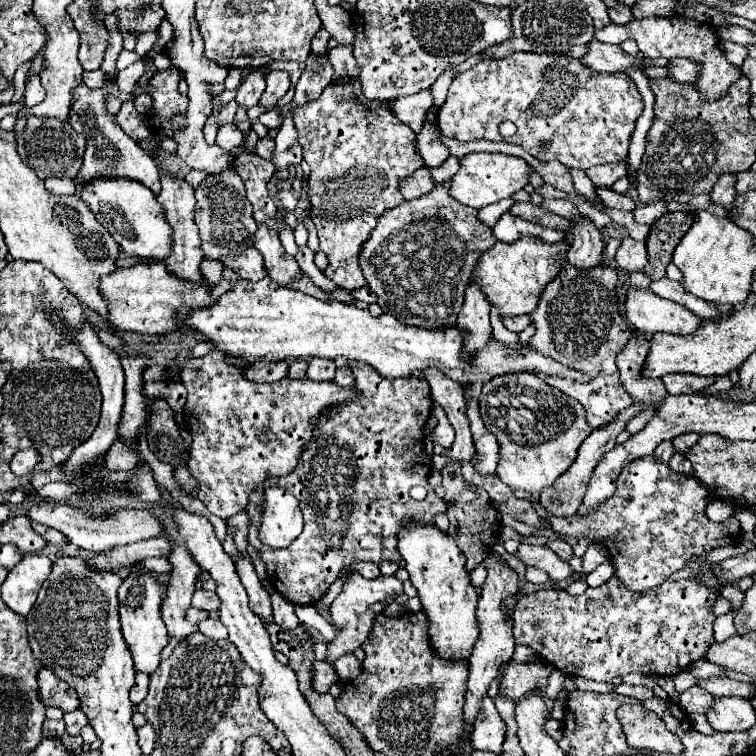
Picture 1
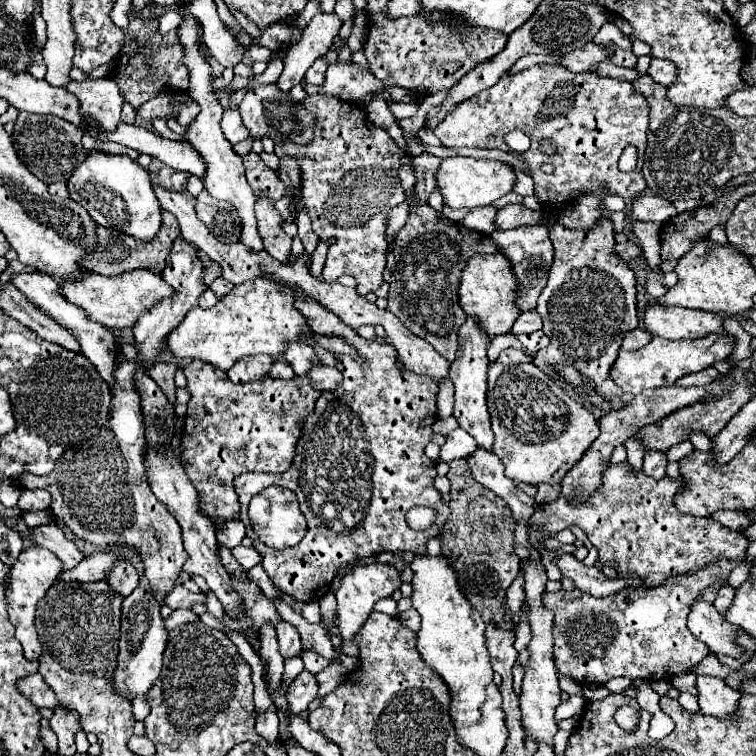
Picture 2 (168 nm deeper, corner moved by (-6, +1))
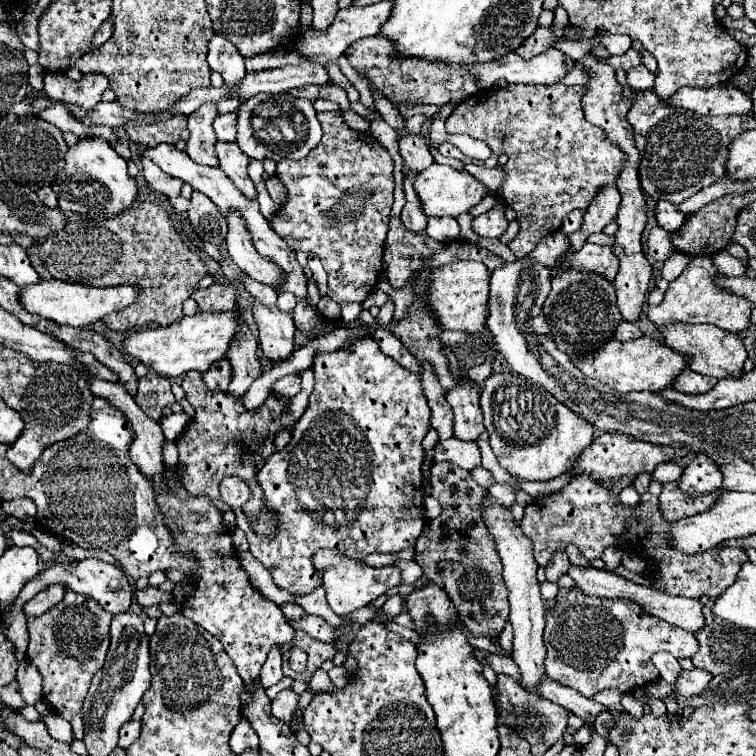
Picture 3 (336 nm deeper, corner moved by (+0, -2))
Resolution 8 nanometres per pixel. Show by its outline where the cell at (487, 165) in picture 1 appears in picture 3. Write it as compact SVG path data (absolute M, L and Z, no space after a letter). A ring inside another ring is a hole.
M432 163L428 169L418 173L414 181L414 189L428 217L458 217L460 213L470 211L490 193L490 189L468 171L458 171L450 165L438 165L438 163Z

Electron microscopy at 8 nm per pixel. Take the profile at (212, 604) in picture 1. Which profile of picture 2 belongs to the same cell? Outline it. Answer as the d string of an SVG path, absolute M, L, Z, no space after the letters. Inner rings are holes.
M174 586L172 592L166 596L166 604L176 610L176 608L190 608L192 604L204 604L204 594L198 592L188 592L184 586Z

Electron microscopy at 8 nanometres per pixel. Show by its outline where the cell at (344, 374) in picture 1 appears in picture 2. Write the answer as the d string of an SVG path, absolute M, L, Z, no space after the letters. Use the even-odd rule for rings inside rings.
M314 366L306 376L316 390L334 390L336 386L340 386L340 372L332 366Z

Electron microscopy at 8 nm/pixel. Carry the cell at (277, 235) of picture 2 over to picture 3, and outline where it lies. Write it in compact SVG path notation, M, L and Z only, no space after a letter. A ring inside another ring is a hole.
M216 143L216 155L220 169L232 179L232 183L242 191L244 197L256 199L256 187L248 177L248 157L238 149L238 143Z

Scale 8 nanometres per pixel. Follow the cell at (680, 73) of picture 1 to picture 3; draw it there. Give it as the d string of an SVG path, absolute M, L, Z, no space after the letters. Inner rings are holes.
M638 65L638 67L630 69L630 73L628 73L628 85L632 89L652 89L654 77L656 75L650 69L646 69L646 65Z

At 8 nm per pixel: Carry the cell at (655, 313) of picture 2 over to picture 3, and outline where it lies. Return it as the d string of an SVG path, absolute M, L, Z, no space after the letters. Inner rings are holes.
M668 325L666 329L658 329L664 343L672 347L674 351L690 357L690 369L696 373L704 373L716 379L724 379L728 375L740 375L742 363L748 357L746 349L736 333L726 333L724 329L718 329L716 325Z

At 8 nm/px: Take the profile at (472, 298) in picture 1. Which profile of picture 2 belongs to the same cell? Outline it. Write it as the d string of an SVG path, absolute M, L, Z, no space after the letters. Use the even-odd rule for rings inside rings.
M468 318L464 322L464 326L458 332L458 352L456 352L456 360L450 366L450 380L454 382L456 394L454 394L454 412L452 416L458 420L460 428L466 430L480 448L492 450L492 428L490 428L490 414L488 414L488 406L486 406L486 380L488 380L488 356L486 350L490 346L490 338L488 334L484 334L484 330L480 330L474 322L474 318Z

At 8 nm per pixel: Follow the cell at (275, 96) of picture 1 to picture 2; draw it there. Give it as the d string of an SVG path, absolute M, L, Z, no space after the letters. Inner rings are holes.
M316 14L310 20L302 32L302 38L290 46L284 58L284 72L276 82L280 90L290 92L296 84L300 84L302 76L314 64L314 60L328 54L340 26L342 20L336 14Z

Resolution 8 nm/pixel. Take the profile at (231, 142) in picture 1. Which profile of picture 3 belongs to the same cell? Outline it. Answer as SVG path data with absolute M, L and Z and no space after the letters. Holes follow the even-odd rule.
M236 113L218 115L214 121L218 141L236 141Z

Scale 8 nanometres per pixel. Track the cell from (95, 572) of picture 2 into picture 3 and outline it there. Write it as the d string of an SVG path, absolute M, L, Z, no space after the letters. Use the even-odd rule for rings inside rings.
M50 585L48 589L40 591L38 595L34 595L26 605L24 611L30 617L38 617L42 615L46 609L50 609L54 603L58 603L62 599L62 593L66 593L66 585Z

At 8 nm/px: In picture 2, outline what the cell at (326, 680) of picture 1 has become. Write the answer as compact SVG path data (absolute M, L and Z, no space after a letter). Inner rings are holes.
M302 672L286 690L288 696L288 712L290 714L300 714L302 710L308 708L308 702L316 698L316 678L310 672Z

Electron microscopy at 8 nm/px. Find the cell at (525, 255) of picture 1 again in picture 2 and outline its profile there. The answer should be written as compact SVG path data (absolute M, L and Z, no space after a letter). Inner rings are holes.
M474 254L468 258L458 286L458 302L466 316L472 316L476 324L490 336L508 334L518 314L512 306L512 270L508 270L508 258L498 254Z

